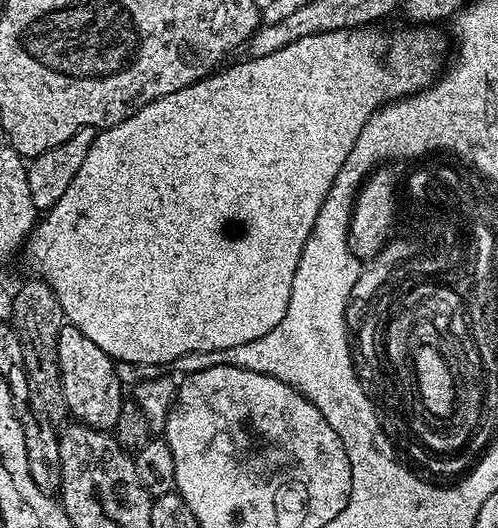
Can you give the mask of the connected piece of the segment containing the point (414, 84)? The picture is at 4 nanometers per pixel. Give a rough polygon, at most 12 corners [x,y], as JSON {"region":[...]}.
{"region":[[440,28],[307,35],[100,130],[23,257],[165,367],[267,335]]}

